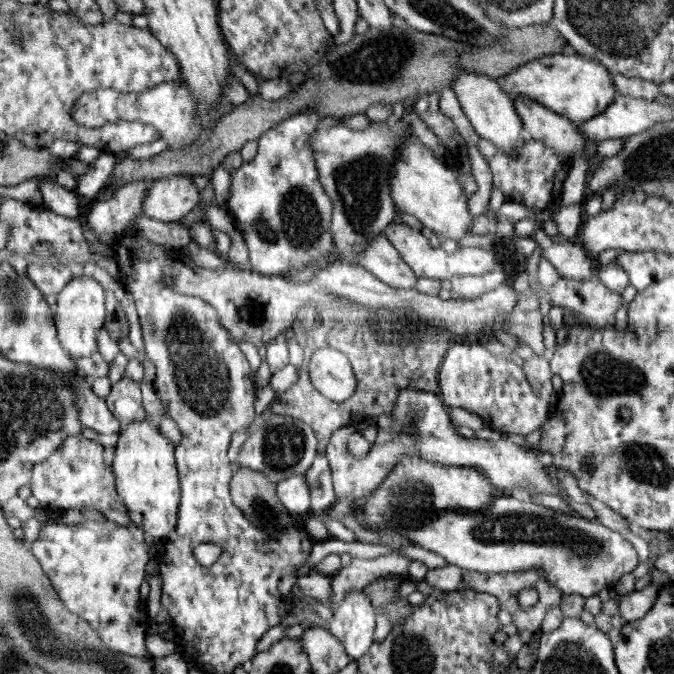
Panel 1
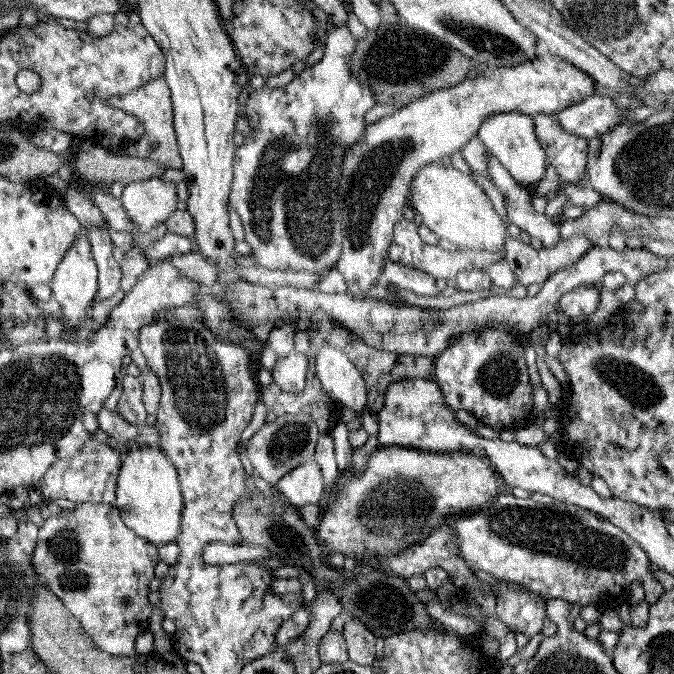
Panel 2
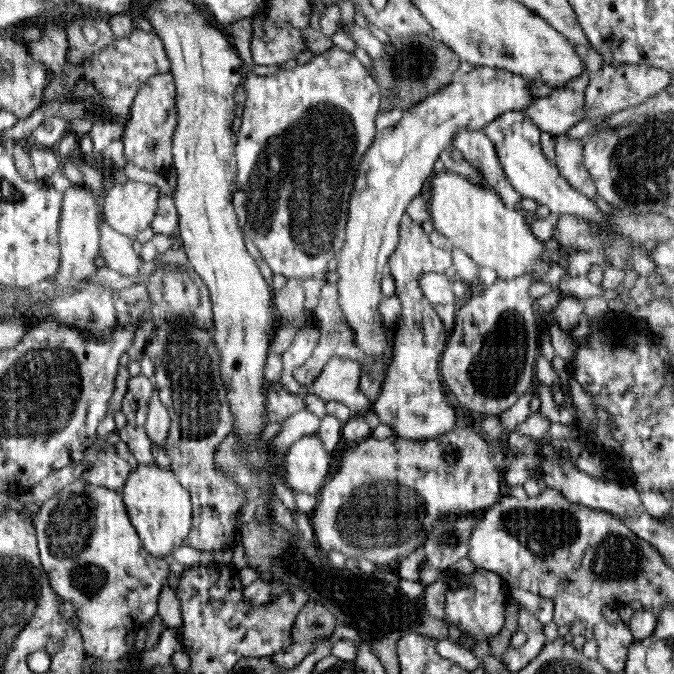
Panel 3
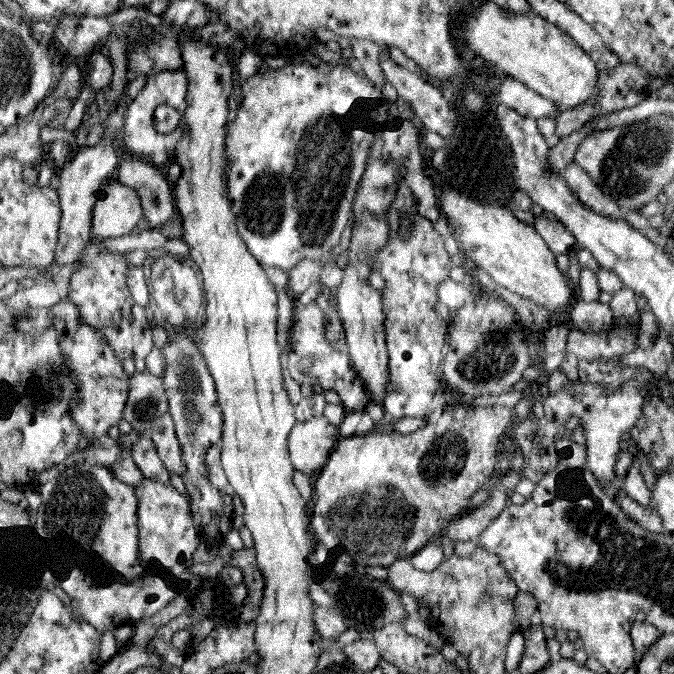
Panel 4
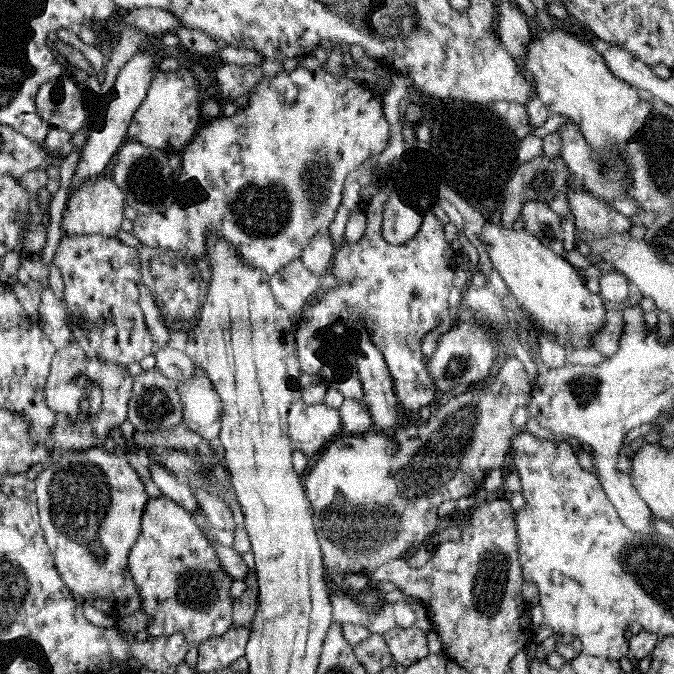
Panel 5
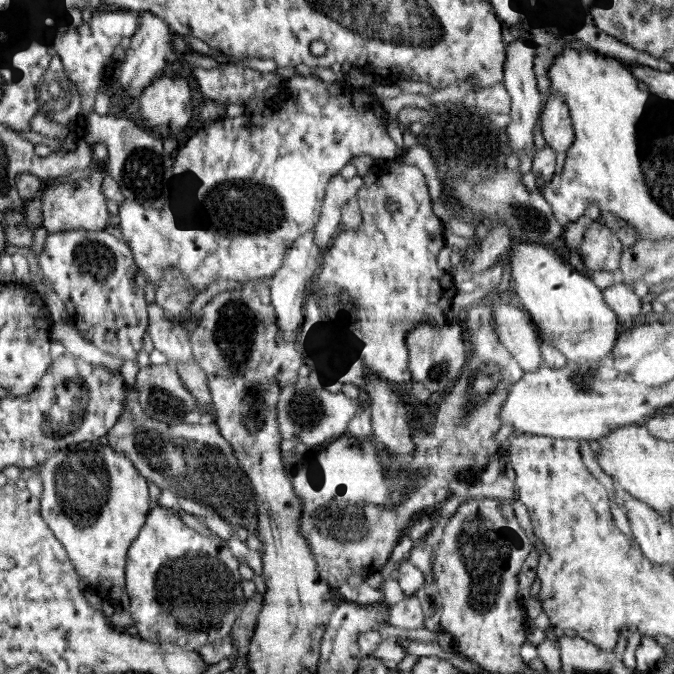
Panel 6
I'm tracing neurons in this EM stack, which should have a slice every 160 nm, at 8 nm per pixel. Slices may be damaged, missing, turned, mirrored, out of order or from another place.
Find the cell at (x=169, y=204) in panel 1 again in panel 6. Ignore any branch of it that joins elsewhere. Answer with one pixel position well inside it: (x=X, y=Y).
(x=79, y=206)

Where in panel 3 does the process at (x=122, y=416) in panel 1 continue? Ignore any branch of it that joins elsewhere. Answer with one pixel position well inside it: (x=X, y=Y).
(x=135, y=404)

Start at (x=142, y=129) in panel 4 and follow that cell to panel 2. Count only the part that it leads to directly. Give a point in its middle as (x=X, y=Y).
(x=152, y=104)

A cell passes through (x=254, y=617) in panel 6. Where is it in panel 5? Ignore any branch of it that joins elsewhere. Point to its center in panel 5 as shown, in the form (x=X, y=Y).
(x=246, y=608)

